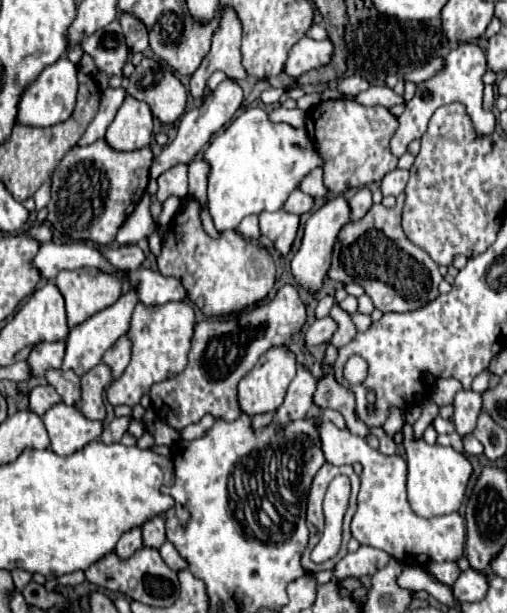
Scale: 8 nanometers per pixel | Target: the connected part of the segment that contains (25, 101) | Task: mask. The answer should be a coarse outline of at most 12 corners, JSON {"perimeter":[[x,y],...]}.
{"perimeter":[[77,65],[45,67],[19,103],[19,123],[49,127],[71,117]]}

